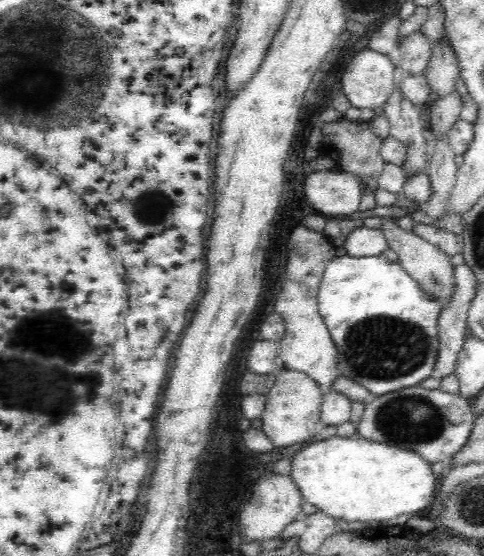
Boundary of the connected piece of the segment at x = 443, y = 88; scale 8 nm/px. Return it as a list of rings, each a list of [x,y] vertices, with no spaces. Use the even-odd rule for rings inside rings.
[[[446,37],[432,46],[432,57],[424,73],[431,92],[439,97],[447,96],[455,91],[456,81],[459,77],[456,52],[452,50]]]

